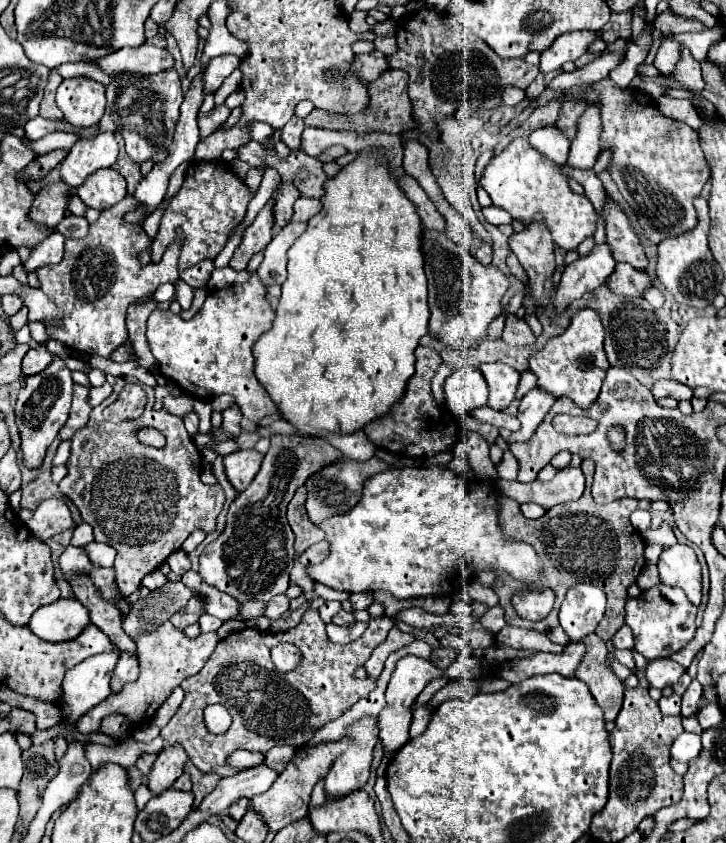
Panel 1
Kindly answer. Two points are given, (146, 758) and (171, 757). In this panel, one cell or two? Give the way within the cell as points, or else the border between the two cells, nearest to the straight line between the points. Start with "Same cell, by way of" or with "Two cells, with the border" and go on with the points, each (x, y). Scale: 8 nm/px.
Two cells, with the border (146, 783), (148, 774), (150, 773), (150, 770), (152, 770), (153, 762), (157, 760), (158, 754)

